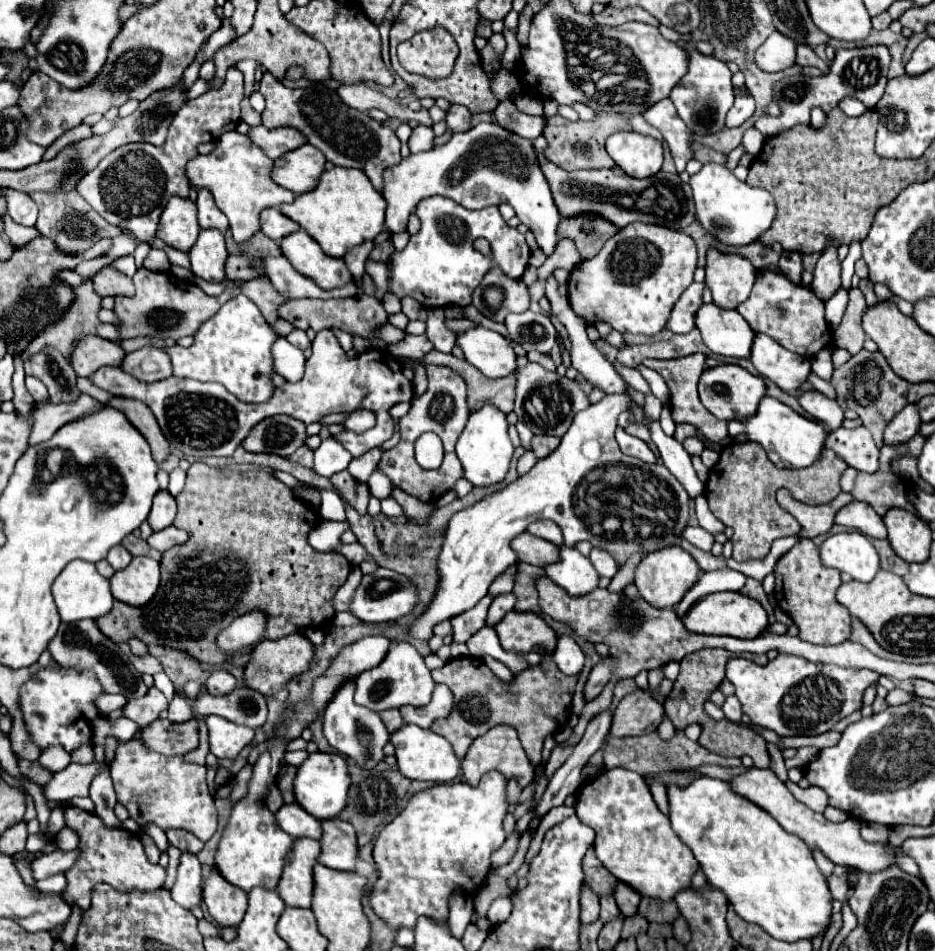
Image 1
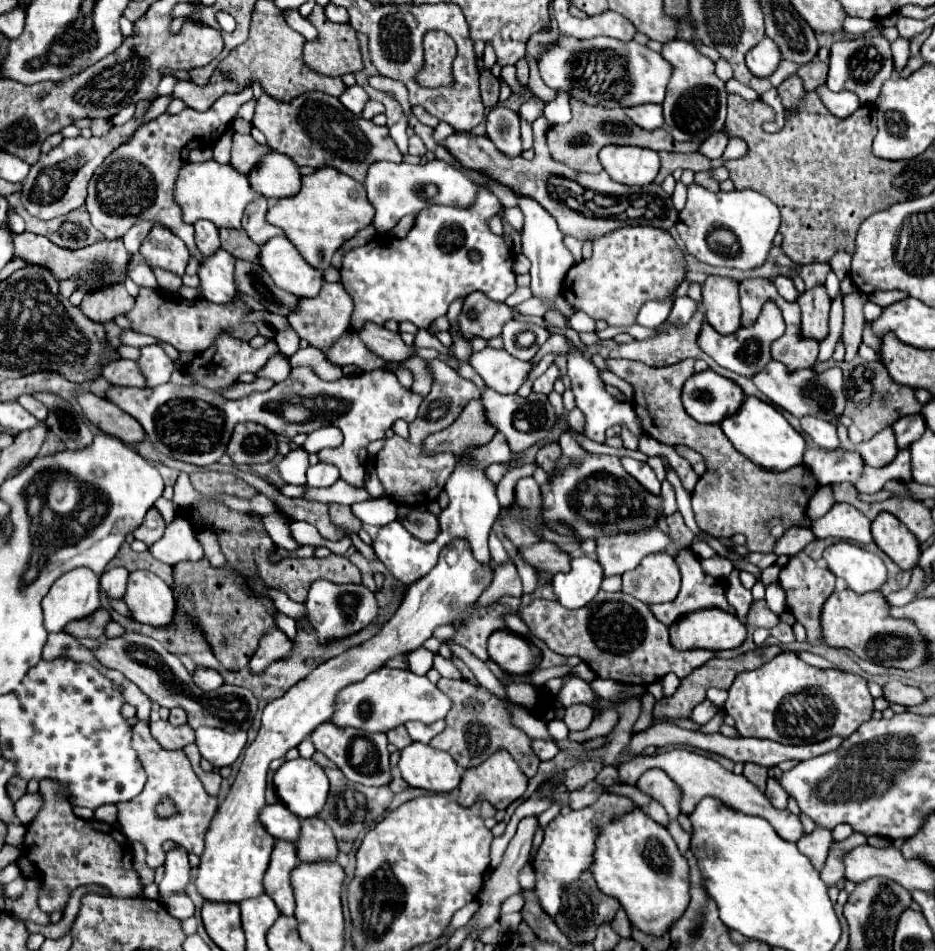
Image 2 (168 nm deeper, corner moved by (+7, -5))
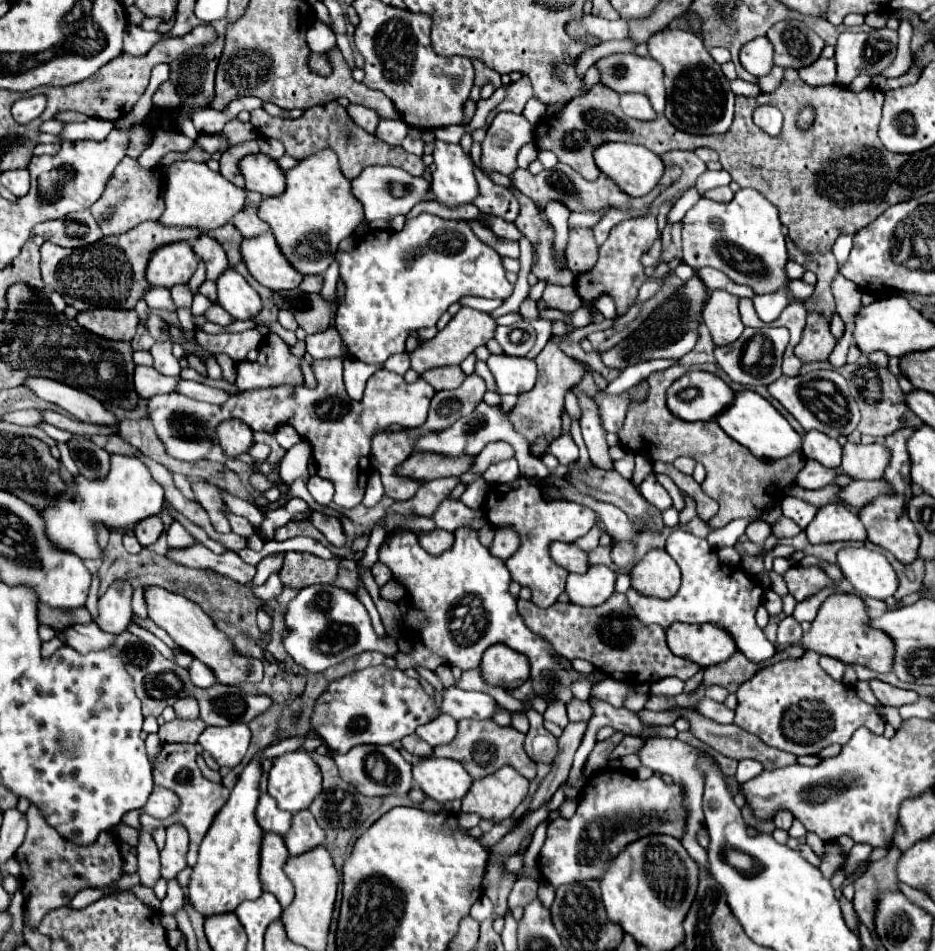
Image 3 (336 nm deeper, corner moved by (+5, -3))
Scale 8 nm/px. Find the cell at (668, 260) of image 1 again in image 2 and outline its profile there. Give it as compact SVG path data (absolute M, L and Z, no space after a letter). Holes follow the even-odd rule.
M646 226L618 228L592 244L592 258L574 264L566 274L564 288L574 294L574 298L566 300L594 320L604 318L610 326L634 324L644 302L674 296L678 284L686 276L684 256L666 230Z

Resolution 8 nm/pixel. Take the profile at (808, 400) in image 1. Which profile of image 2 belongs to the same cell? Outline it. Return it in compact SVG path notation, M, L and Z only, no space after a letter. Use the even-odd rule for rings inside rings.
M806 416L800 420L802 430L812 438L812 442L822 450L834 450L840 446L836 436L836 426L830 422L824 422L814 416Z

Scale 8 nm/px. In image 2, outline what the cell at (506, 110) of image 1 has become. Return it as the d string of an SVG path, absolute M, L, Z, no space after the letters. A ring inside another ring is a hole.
M496 106L486 116L488 138L504 156L520 156L522 140L520 140L520 118L516 112Z

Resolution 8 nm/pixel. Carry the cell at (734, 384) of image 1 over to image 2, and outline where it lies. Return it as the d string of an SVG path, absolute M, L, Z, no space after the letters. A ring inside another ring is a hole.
M712 370L692 374L682 388L684 410L702 424L722 422L740 408L742 400L744 392Z

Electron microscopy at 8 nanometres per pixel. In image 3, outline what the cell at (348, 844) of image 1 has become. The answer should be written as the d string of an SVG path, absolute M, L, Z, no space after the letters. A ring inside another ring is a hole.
M300 810L292 816L292 828L284 836L290 856L306 854L316 846L324 846L324 830L308 810Z

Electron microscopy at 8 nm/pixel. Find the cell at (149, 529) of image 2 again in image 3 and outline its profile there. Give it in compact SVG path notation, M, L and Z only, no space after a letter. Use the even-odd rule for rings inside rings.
M148 516L134 526L134 534L142 546L150 546L164 532L164 524L158 516Z

